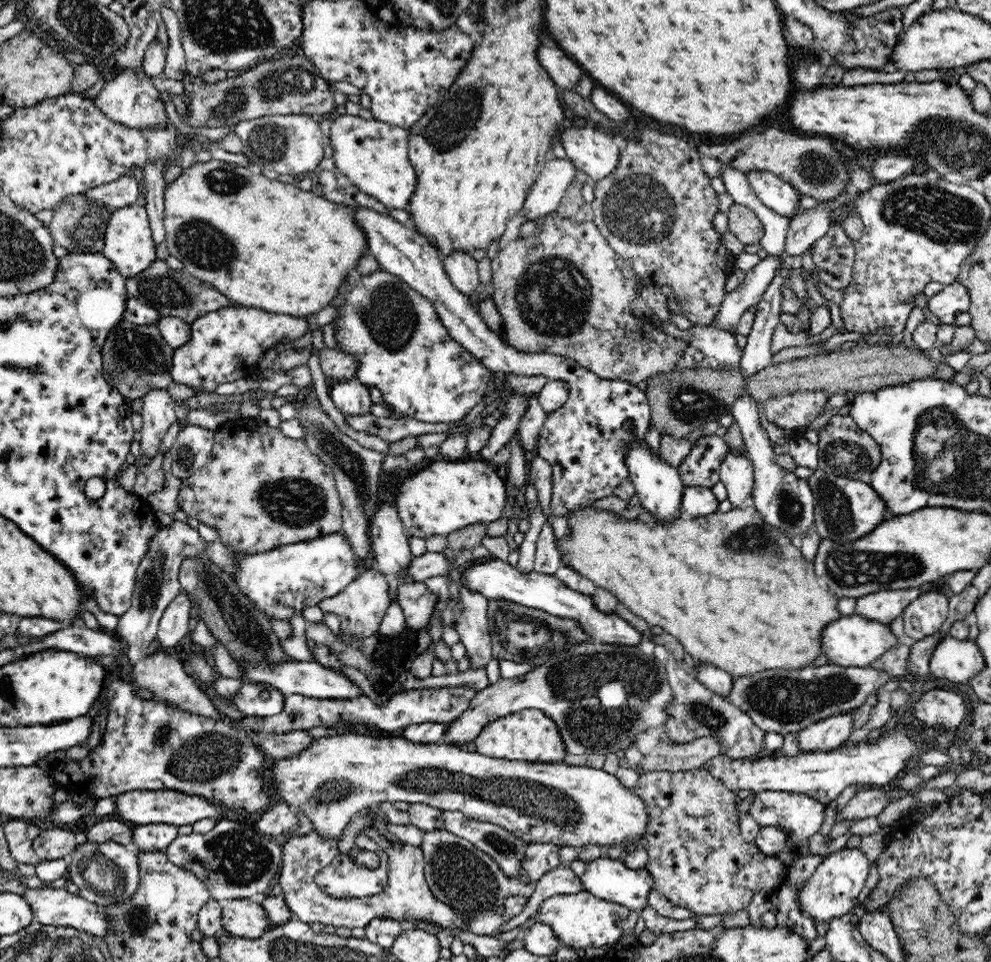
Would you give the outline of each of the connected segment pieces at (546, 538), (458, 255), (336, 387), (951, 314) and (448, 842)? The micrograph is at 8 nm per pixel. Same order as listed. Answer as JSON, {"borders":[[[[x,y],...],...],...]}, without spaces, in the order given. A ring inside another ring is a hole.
{"borders":[[[[546,520],[535,544],[534,571],[554,575],[561,566],[561,552],[555,543],[553,526]]],[[[454,250],[448,256],[441,255],[441,258],[452,285],[462,294],[475,298],[480,284],[476,259],[463,250]]],[[[356,377],[334,384],[329,394],[336,408],[346,416],[366,416],[374,404],[369,388]]],[[[957,281],[950,285],[944,285],[944,289],[930,297],[927,307],[937,316],[940,324],[954,326],[954,318],[961,312],[968,312],[970,306],[970,294],[964,285]]],[[[445,828],[424,832],[421,849],[425,879],[438,899],[460,913],[468,931],[479,935],[491,935],[505,923],[502,915],[510,894],[510,879],[497,862],[485,852],[478,850],[468,840],[460,838]]]]}

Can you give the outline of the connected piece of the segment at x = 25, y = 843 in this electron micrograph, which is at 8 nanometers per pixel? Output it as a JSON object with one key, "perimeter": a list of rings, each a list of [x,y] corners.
{"perimeter":[[[13,818],[6,822],[6,824],[3,824],[3,828],[12,858],[14,858],[18,864],[32,864],[32,866],[36,866],[41,860],[33,849],[32,839],[28,838],[26,835],[28,834],[28,830],[26,828],[29,824],[30,823],[27,820]]]}

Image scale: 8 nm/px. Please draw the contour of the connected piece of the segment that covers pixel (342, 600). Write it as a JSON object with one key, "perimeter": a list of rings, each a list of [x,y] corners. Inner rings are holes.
{"perimeter":[[[372,567],[361,572],[356,580],[345,586],[336,596],[324,598],[318,602],[318,606],[325,612],[333,612],[339,616],[340,630],[344,634],[356,636],[361,640],[378,635],[379,626],[386,614],[386,610],[394,600],[388,595],[388,582],[384,573],[378,568]]]}

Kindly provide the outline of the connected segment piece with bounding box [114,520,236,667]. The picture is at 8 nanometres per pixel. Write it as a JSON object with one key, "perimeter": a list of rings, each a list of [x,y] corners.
{"perimeter":[[[174,520],[169,527],[159,527],[156,536],[152,536],[152,542],[148,546],[148,552],[138,566],[136,572],[136,586],[132,594],[132,604],[130,608],[122,615],[119,616],[118,627],[114,632],[116,637],[121,640],[126,646],[124,654],[128,657],[128,663],[134,667],[140,660],[147,658],[152,654],[157,640],[157,634],[160,626],[160,619],[163,615],[166,607],[179,595],[179,592],[184,590],[178,581],[178,571],[180,570],[180,564],[182,560],[189,556],[207,556],[213,564],[215,564],[220,570],[223,570],[226,574],[234,579],[236,574],[236,559],[232,555],[232,551],[227,549],[220,542],[207,543],[198,534],[198,531],[183,523],[182,521]]]}

